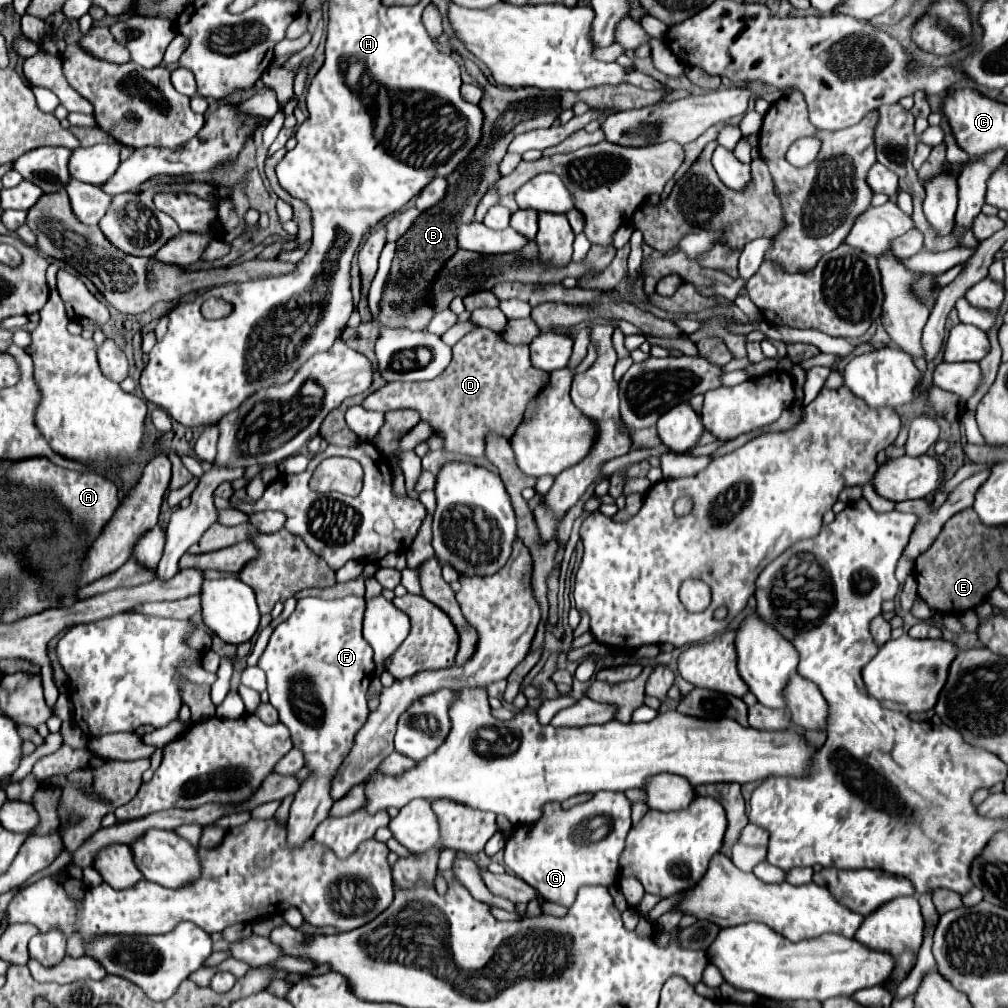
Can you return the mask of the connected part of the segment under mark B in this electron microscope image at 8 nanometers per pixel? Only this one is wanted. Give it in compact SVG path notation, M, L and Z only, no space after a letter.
M465 60L465 68L471 78L475 78L479 84L485 86L485 96L479 102L487 118L487 126L483 126L483 146L479 146L479 150L475 150L475 154L471 154L471 158L467 158L467 162L463 162L463 166L459 166L455 174L447 176L447 182L449 182L447 202L441 202L439 206L435 206L435 210L425 210L415 220L411 230L403 238L397 240L397 252L391 264L391 278L389 278L391 288L385 288L383 300L381 300L383 322L391 322L391 326L407 326L411 330L427 328L427 322L431 320L433 310L431 306L427 306L427 302L423 302L423 290L427 282L433 278L433 274L439 272L443 262L451 254L455 254L457 222L459 224L471 222L475 214L475 206L479 204L483 194L489 190L491 182L497 182L501 178L497 166L501 158L505 156L505 148L515 134L553 126L559 114L563 110L571 110L577 102L585 102L591 110L619 112L619 110L631 110L639 106L657 104L665 98L663 90L643 92L635 86L597 86L595 90L581 90L579 94L559 92L559 90L545 92L539 88L501 88L501 86L491 86L487 80L481 82L481 70L473 62Z

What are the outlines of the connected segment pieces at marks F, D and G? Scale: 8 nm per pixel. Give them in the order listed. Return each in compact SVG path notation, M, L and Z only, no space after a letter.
M345 596L345 598L333 598L333 600L301 598L297 602L295 612L289 616L289 620L281 622L275 628L257 664L267 674L269 702L277 708L279 720L291 730L293 746L299 746L299 750L303 750L307 758L307 766L315 770L311 778L303 780L303 786L299 788L291 804L291 816L287 822L289 848L303 846L307 840L311 840L315 828L327 818L327 810L333 804L329 796L331 778L335 776L337 766L345 760L347 752L351 750L355 732L363 726L369 714L365 692L373 680L375 666L373 666L373 650L361 634L363 614L365 614L365 598L359 598L359 596Z
M475 328L469 334L465 334L455 346L453 346L453 360L451 364L433 380L427 382L387 382L379 390L371 392L361 406L365 410L373 412L387 412L387 410L417 410L421 420L427 422L433 428L433 434L443 438L443 450L453 454L465 454L473 458L485 458L487 448L487 434L495 432L505 440L511 440L513 432L523 420L523 412L529 404L529 400L543 390L543 386L549 382L549 374L543 370L533 368L529 360L529 344L509 344L503 340L501 334L489 330L489 328Z
M599 792L585 804L577 804L571 810L563 810L559 804L547 806L543 810L543 820L531 826L513 828L511 840L505 844L505 868L511 874L533 886L545 900L557 902L561 906L571 906L577 890L581 886L611 886L619 876L619 858L625 848L625 838L631 830L631 802L625 794Z

